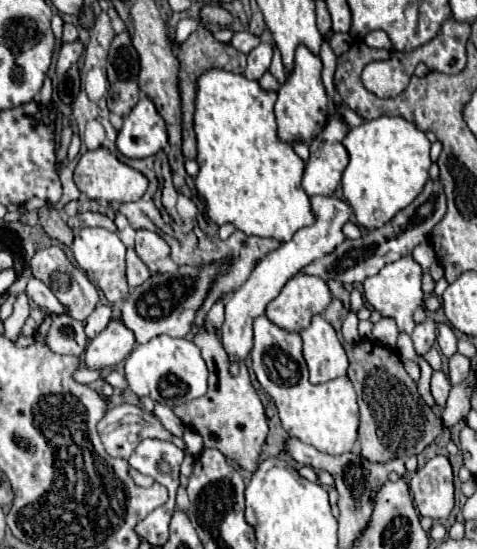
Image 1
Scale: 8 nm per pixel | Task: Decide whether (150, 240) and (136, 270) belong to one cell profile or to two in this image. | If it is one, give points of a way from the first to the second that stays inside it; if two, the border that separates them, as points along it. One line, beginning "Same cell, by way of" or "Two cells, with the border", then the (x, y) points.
Two cells, with the border (134, 247), (135, 251), (137, 252), (137, 255), (141, 258), (141, 261), (143, 261), (143, 263), (147, 265), (147, 267), (152, 271), (152, 273)

